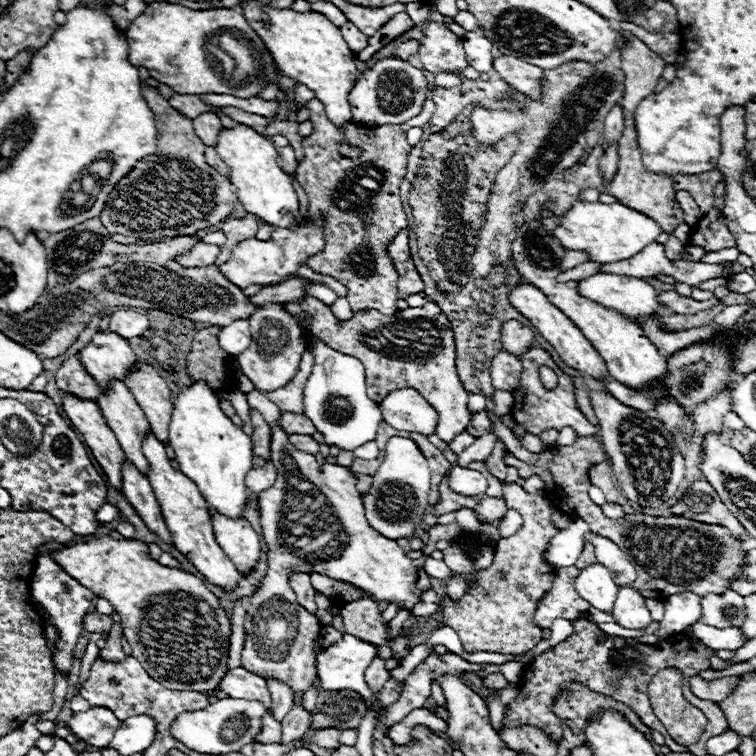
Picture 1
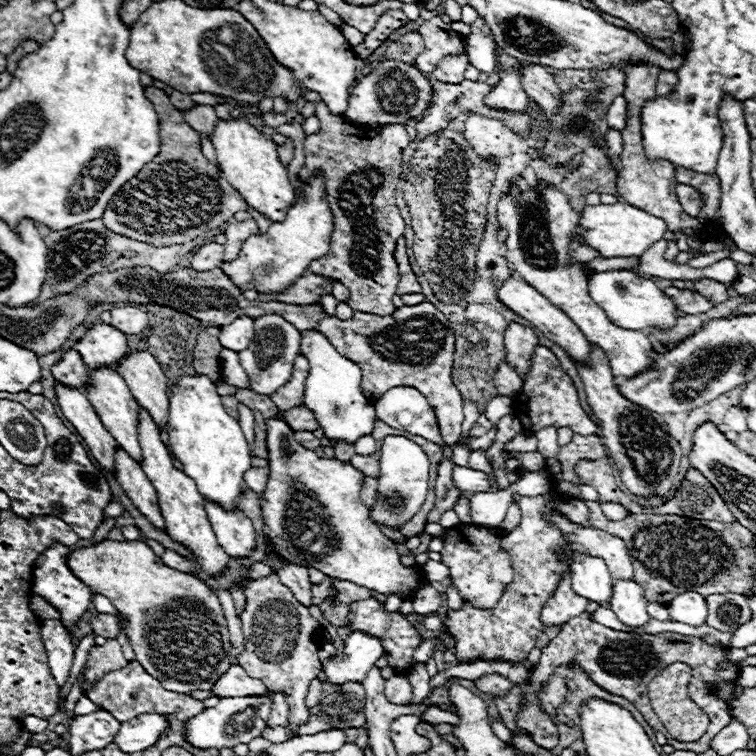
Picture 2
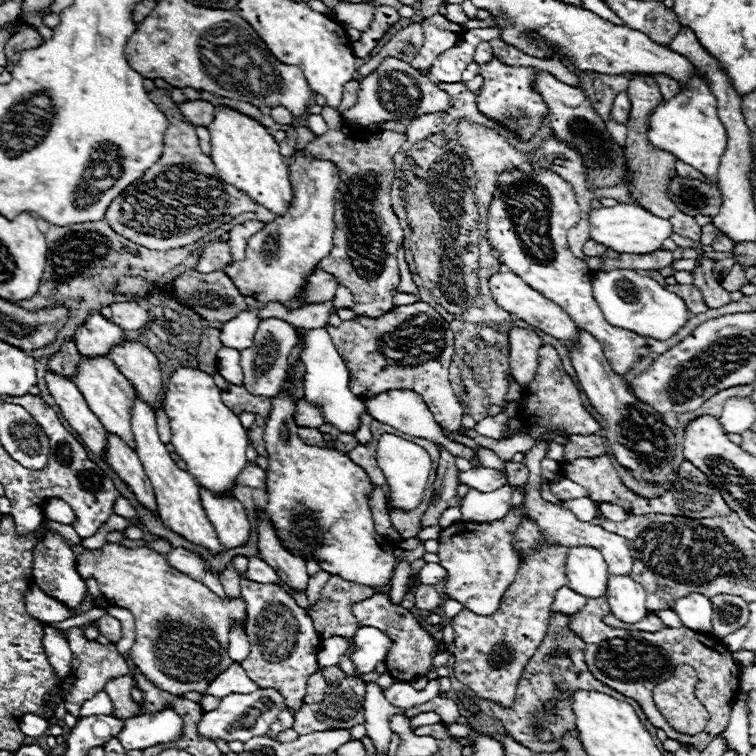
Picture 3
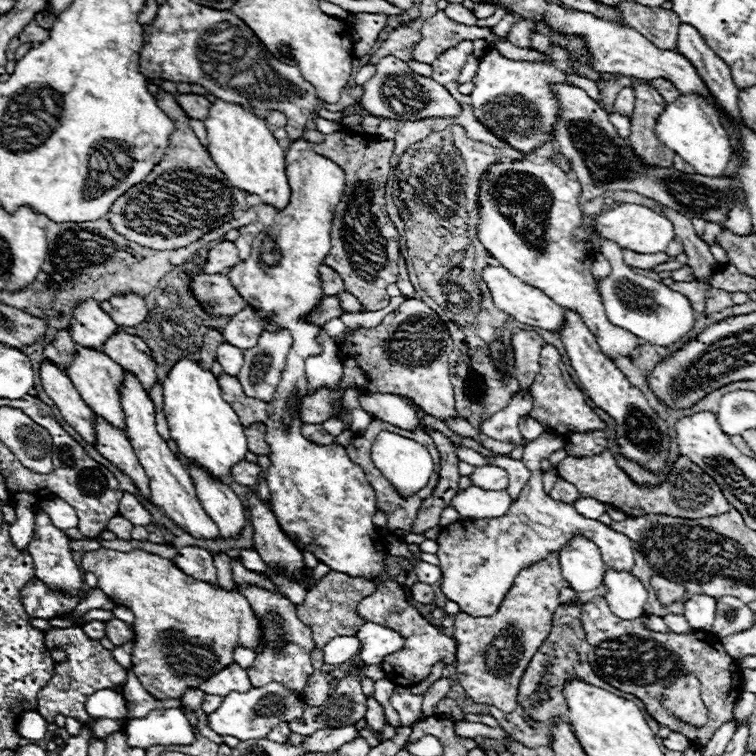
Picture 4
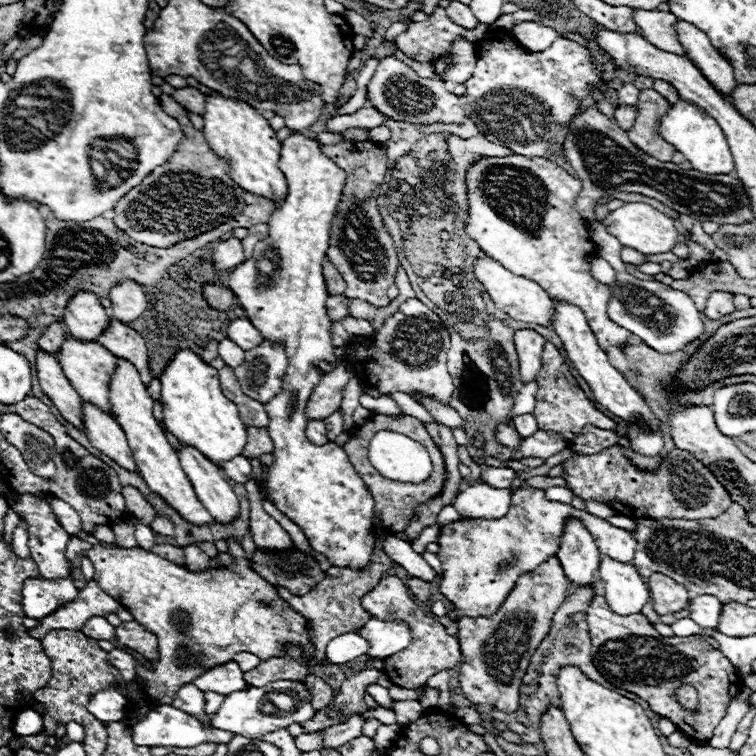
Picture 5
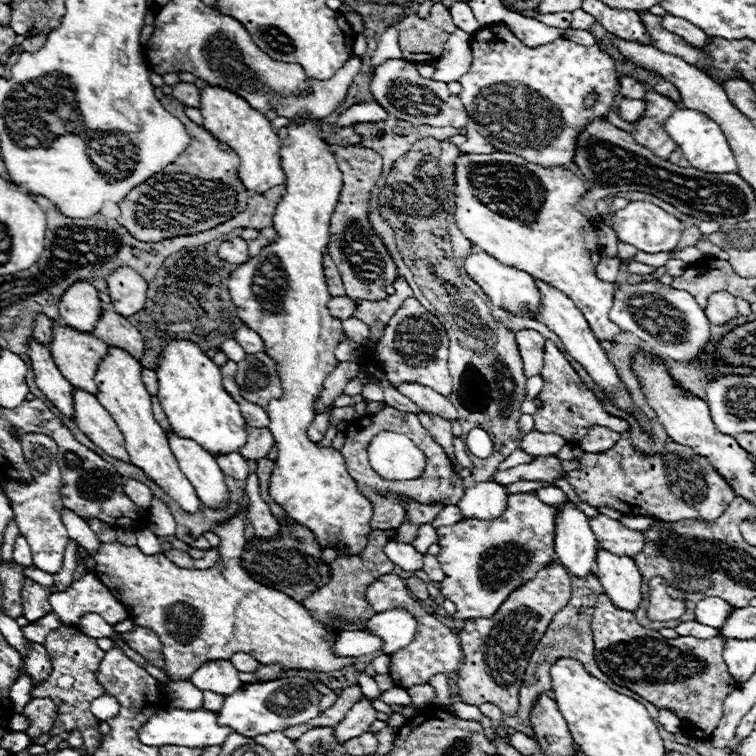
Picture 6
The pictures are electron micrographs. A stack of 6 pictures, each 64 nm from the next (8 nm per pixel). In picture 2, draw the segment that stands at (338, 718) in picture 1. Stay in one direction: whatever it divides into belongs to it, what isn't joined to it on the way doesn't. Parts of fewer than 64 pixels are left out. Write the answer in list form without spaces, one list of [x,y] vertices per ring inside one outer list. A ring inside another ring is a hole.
[[[348,682],[340,686],[336,692],[328,694],[332,704],[322,704],[310,708],[310,718],[304,726],[300,726],[300,734],[316,734],[322,730],[346,730],[346,728],[360,728],[366,722],[364,716],[364,688],[356,682]]]

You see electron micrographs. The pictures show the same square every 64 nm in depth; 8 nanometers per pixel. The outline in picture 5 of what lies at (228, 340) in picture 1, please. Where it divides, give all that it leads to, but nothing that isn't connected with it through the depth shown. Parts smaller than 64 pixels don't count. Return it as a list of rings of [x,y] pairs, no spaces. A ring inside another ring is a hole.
[[[246,316],[234,318],[228,324],[226,336],[228,336],[228,340],[232,340],[242,350],[252,350],[252,346],[260,346],[260,342],[262,342],[262,334]]]

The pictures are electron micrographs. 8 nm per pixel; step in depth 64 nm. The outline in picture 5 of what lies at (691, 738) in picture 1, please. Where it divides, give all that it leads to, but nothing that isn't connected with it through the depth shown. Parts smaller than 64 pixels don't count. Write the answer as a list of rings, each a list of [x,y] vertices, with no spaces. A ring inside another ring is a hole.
[[[682,684],[676,690],[676,700],[684,710],[696,710],[698,708],[698,692],[692,684]]]

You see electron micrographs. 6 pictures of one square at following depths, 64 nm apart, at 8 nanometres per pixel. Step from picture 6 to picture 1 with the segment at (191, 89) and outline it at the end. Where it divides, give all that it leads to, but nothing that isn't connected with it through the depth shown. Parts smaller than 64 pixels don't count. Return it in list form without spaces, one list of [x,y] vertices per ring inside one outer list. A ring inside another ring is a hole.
[[[202,114],[200,118],[194,118],[192,124],[194,124],[194,130],[196,130],[196,134],[200,136],[200,140],[202,140],[206,146],[216,148],[216,144],[218,144],[218,134],[220,134],[220,130],[222,130],[220,118],[214,116],[214,114]]]

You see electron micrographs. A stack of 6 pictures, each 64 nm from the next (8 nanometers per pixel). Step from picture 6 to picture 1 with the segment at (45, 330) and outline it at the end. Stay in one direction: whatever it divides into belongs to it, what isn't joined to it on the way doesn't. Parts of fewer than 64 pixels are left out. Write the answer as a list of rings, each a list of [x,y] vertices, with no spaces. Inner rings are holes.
[[[76,356],[68,358],[56,372],[56,384],[62,392],[72,394],[82,400],[96,400],[100,398],[100,388],[92,380],[92,376],[84,370]]]

